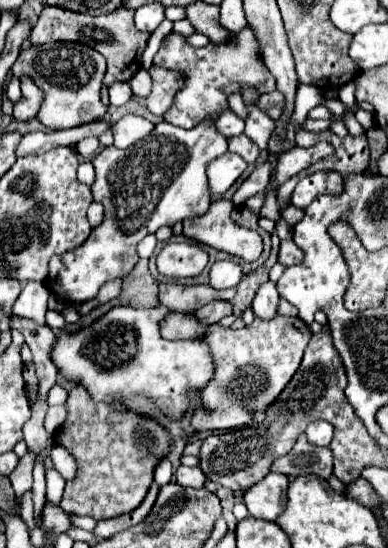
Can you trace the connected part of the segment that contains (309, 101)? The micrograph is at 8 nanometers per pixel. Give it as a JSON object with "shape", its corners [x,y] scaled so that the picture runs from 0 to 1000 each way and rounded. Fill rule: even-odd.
{"shape":[[[771,153],[760,179],[760,199],[745,223],[760,230],[781,226],[791,215],[796,197],[822,193],[827,186],[832,186],[827,164],[807,161],[807,157],[791,157],[791,153]]]}

